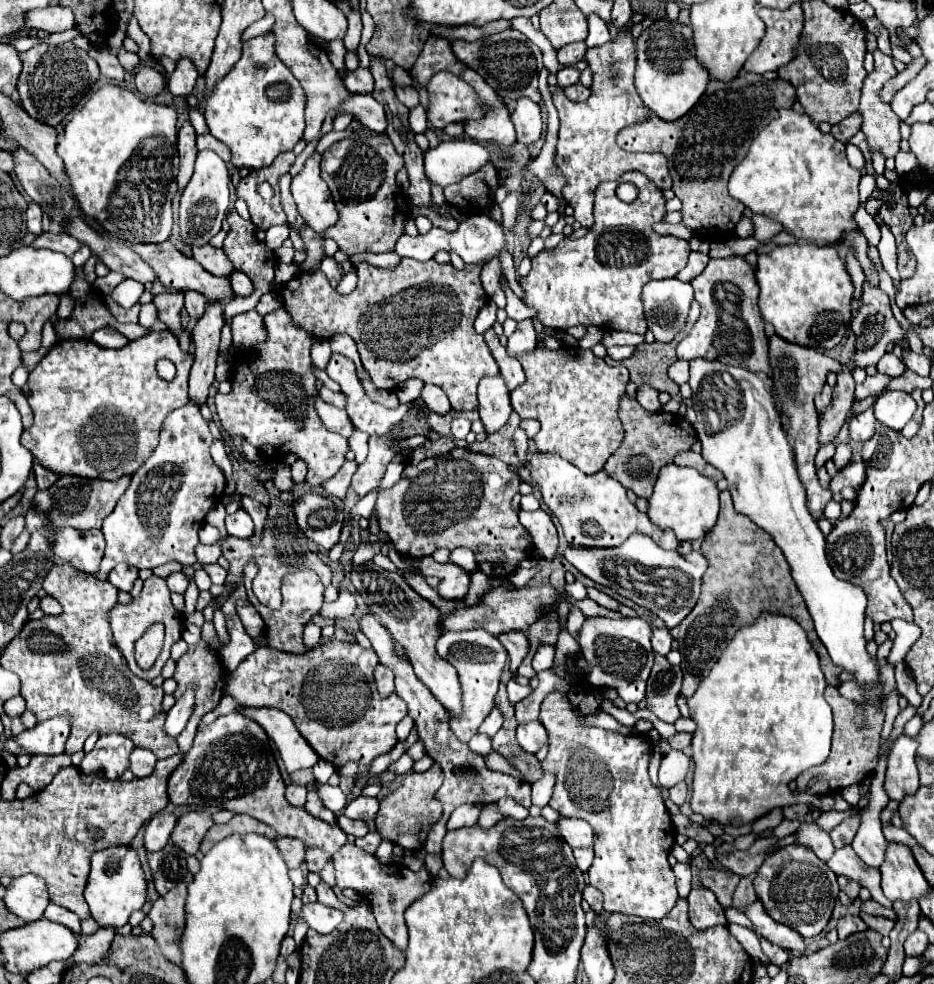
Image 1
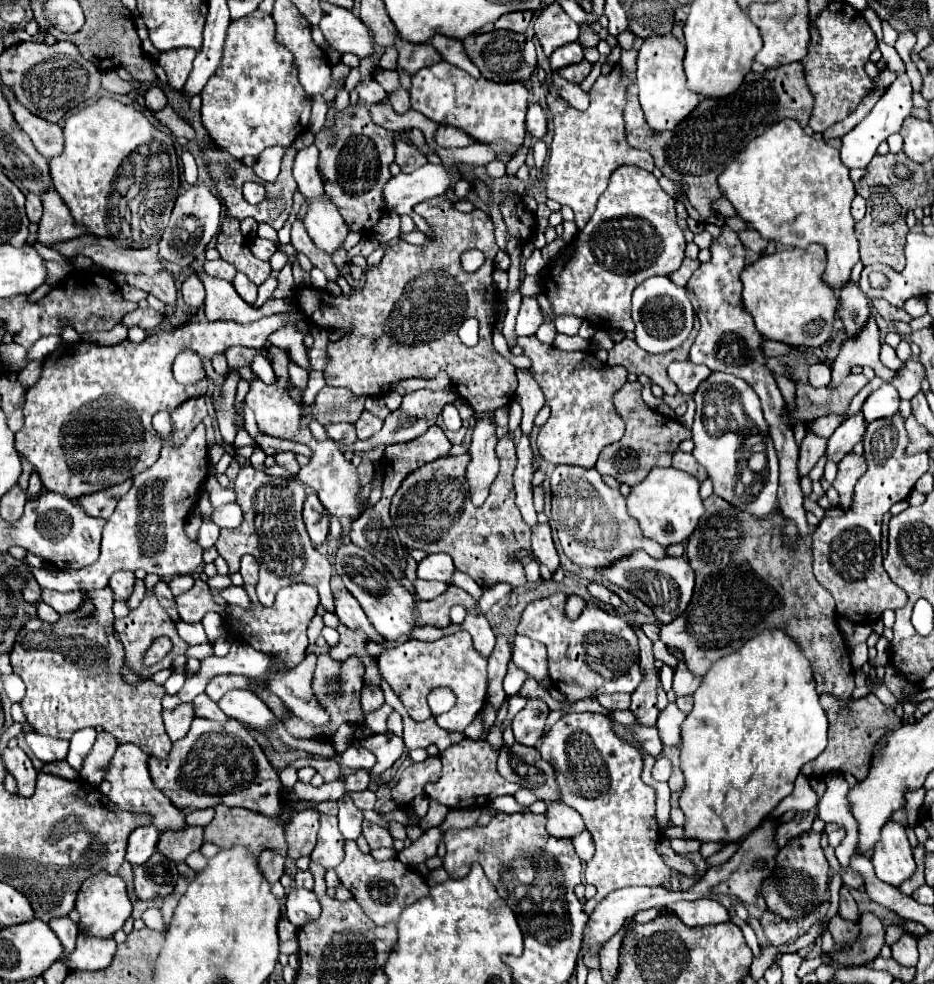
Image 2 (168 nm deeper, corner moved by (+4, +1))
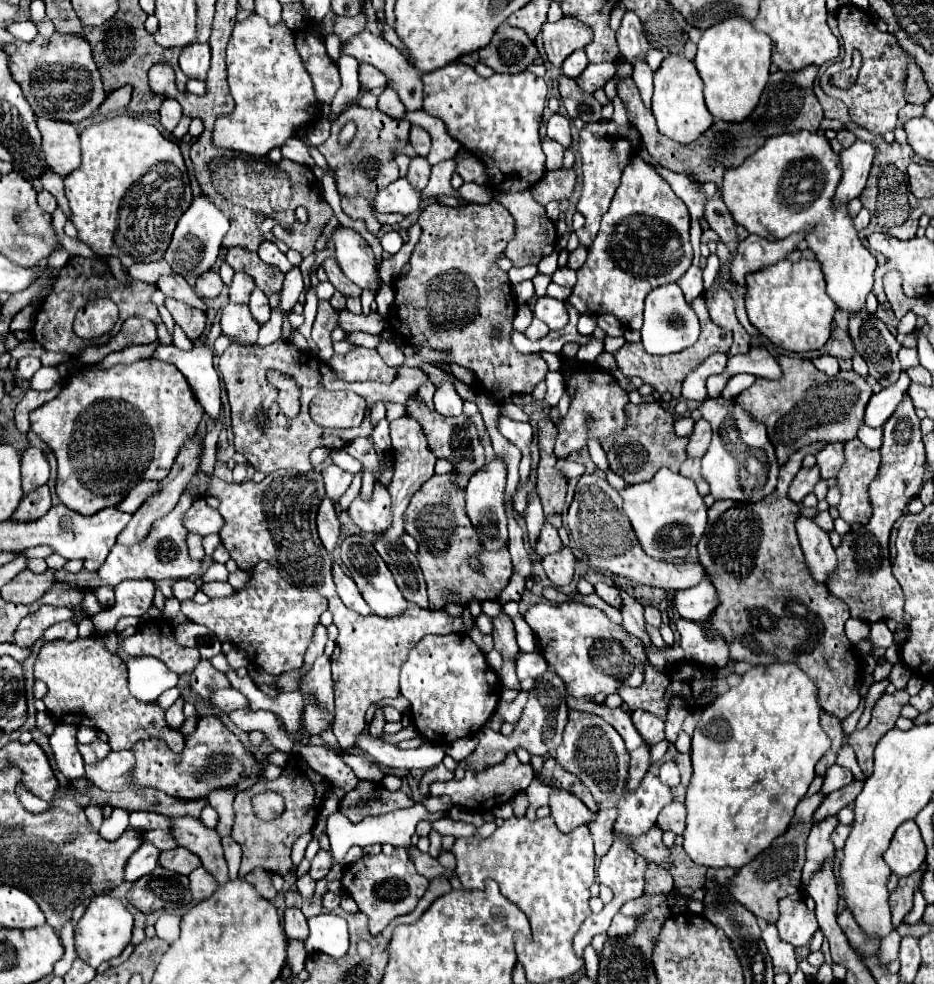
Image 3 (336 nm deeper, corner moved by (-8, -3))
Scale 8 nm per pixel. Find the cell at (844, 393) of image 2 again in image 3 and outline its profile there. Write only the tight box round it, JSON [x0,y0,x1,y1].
[735,355,873,465]

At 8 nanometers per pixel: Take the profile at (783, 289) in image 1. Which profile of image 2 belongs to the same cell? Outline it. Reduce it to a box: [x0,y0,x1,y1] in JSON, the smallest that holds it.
[743,245,839,347]

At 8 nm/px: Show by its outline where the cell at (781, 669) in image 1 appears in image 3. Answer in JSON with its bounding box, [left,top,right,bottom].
[683,665,831,869]

